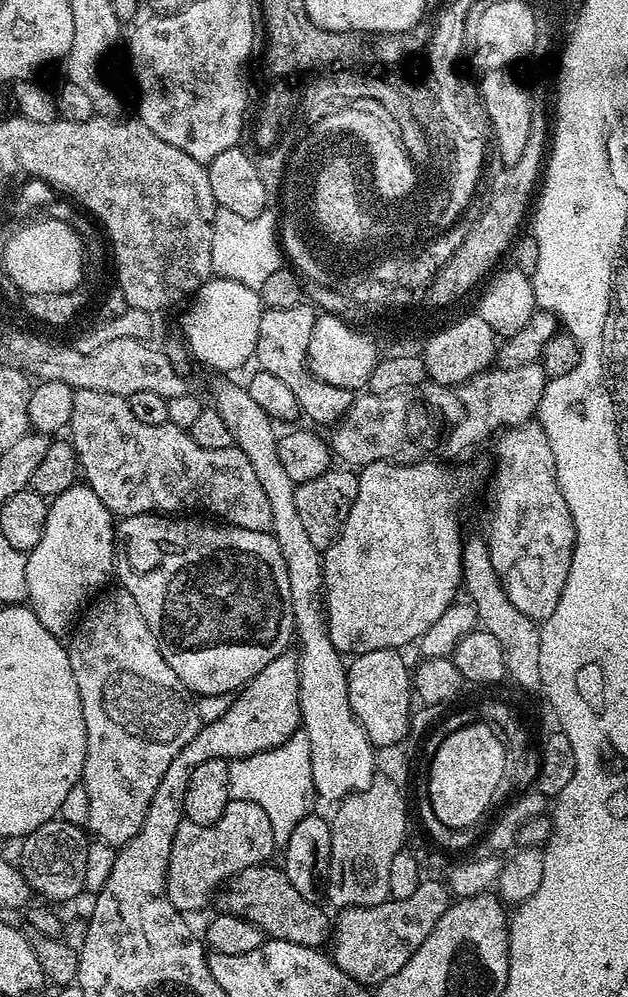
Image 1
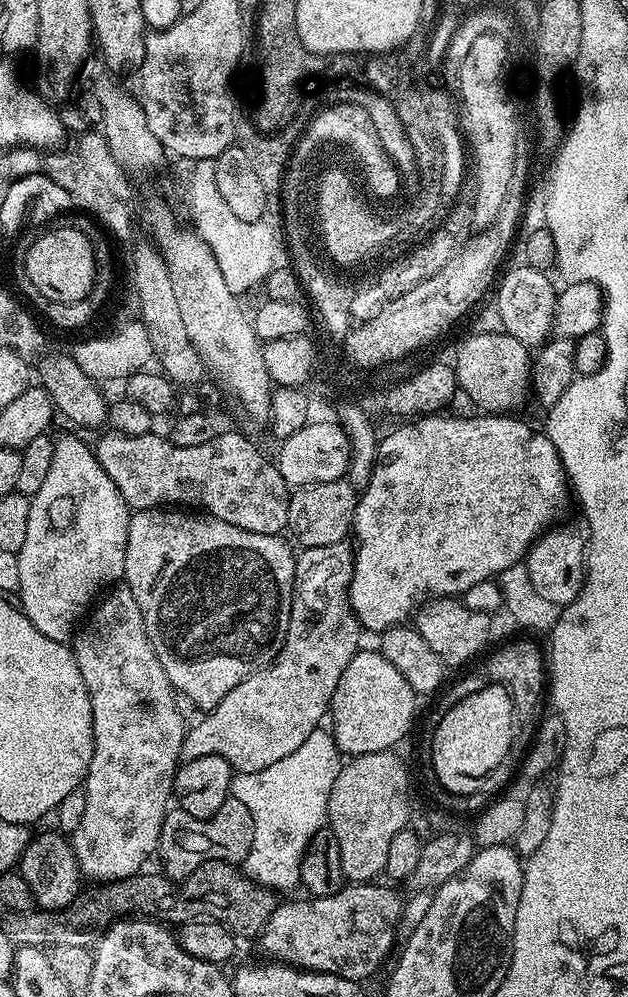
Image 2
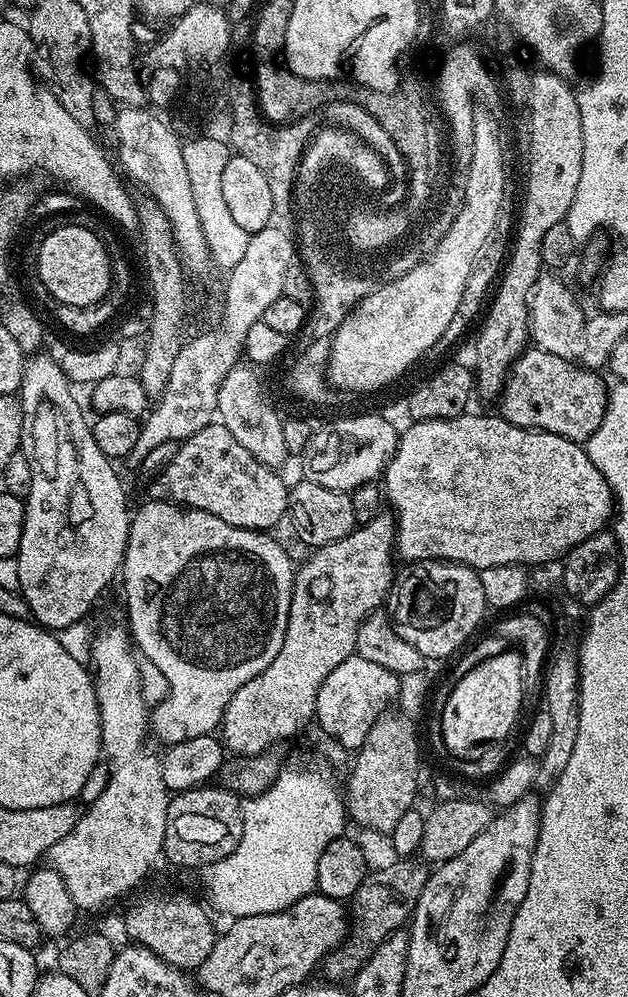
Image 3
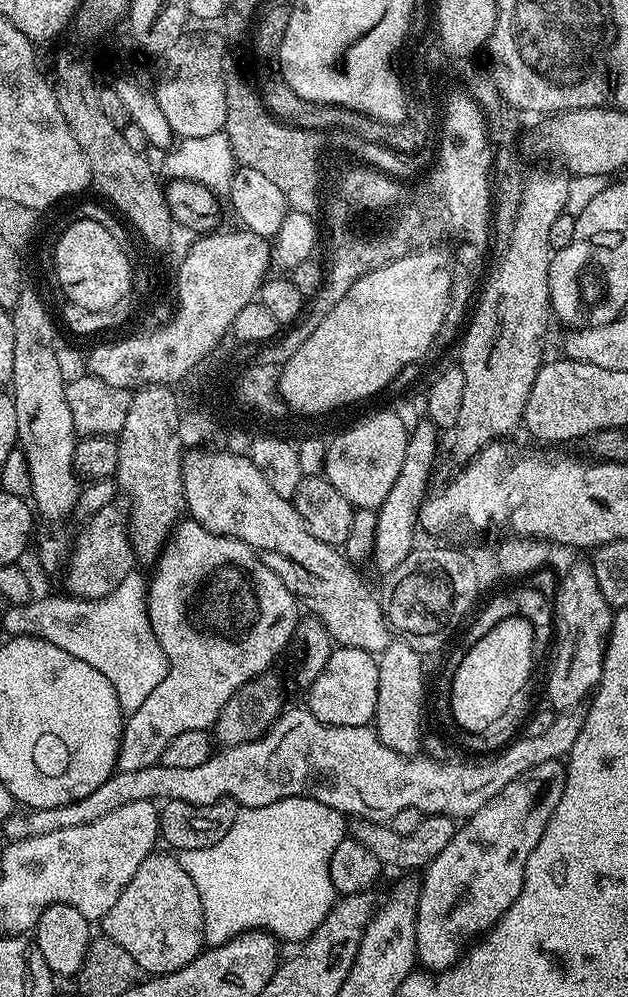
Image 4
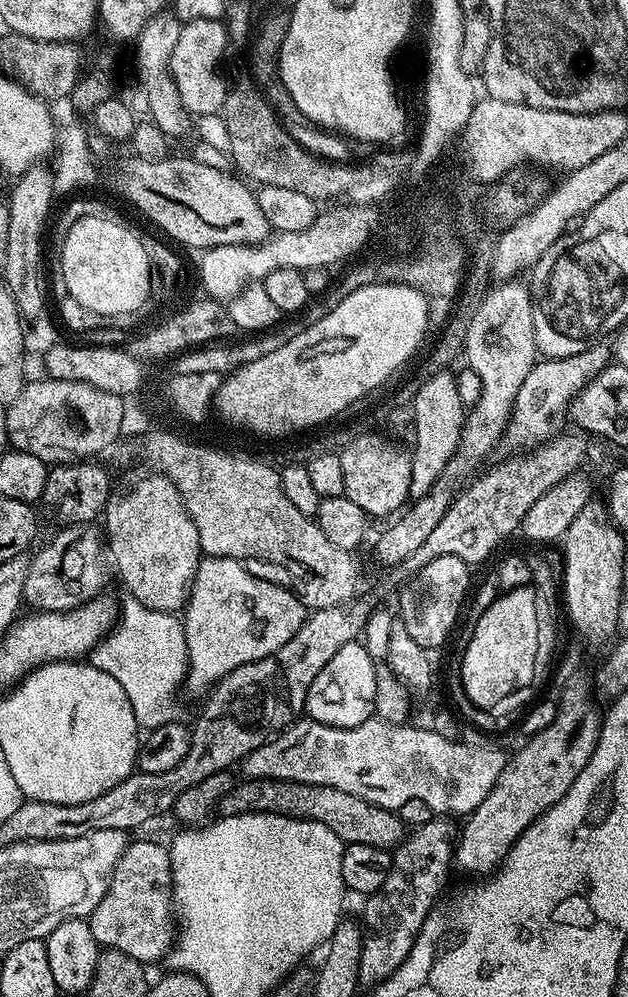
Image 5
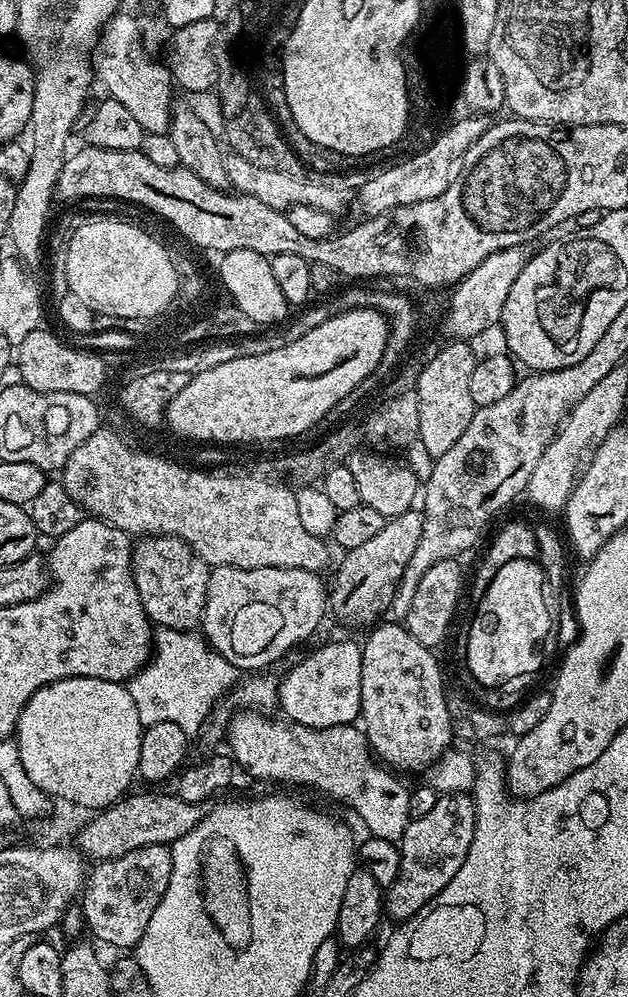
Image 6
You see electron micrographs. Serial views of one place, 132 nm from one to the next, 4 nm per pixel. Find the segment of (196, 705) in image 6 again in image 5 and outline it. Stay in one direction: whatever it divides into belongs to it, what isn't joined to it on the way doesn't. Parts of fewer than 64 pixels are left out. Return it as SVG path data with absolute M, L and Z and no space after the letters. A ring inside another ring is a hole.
M129 594L124 598L121 599L117 621L112 630L90 651L88 660L96 669L105 670L106 674L118 679L126 698L130 701L130 706L133 707L135 720L141 729L149 732L179 717L174 696L178 686L183 685L188 672L185 630L183 621L175 613L148 608Z

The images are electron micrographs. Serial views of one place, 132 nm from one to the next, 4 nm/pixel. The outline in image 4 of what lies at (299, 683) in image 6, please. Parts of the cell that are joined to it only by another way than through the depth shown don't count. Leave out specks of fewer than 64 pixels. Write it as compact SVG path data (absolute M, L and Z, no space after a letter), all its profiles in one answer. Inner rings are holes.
M337 647L330 654L322 674L307 689L306 707L322 723L330 726L362 726L373 723L378 706L377 657L366 650Z

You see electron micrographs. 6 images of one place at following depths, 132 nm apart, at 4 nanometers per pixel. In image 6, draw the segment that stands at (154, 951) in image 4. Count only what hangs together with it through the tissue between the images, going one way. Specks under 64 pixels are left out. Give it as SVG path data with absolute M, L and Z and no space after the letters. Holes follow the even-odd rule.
M155 844L142 846L138 850L130 850L130 854L122 854L113 860L101 860L96 868L87 873L86 883L82 889L82 911L87 931L93 932L104 944L113 944L120 950L135 949L136 943L142 938L146 930L146 922L150 922L150 914L158 906L162 894L166 894L166 886L170 882L172 869L172 850L169 845Z

